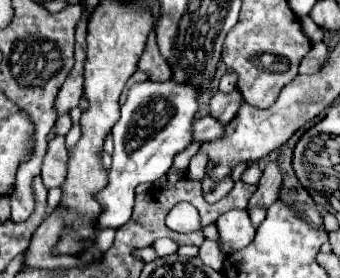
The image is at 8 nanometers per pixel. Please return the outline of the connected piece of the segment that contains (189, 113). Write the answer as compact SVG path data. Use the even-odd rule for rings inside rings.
M150 80L134 84L128 92L128 100L122 106L120 120L112 128L114 136L114 154L112 166L108 170L108 184L100 192L96 192L96 200L102 206L102 212L96 218L94 232L90 238L82 238L82 252L86 252L96 236L104 228L120 228L130 220L134 206L134 188L140 182L154 182L164 176L172 166L172 158L182 152L192 142L192 118L198 110L196 88L186 88L186 84L162 82L154 84Z

